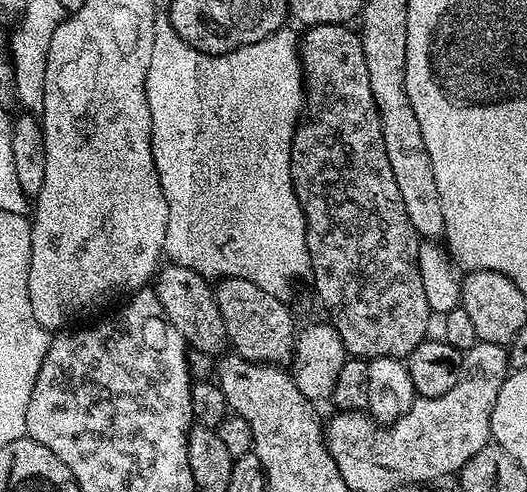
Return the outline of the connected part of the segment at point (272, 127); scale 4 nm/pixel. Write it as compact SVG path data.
M156 19L153 54L149 57L149 70L145 74L145 98L149 102L153 162L157 166L157 178L169 206L169 226L165 230L163 247L166 259L170 263L197 270L208 278L245 278L249 282L257 282L257 286L261 286L261 290L269 290L269 294L286 297L291 283L302 276L306 277L311 271L305 218L291 185L291 143L295 127L299 125L305 108L303 66L299 63L297 32L295 36L290 26L284 26L269 34L269 38L261 38L261 42L253 42L249 46L241 46L231 52L223 52L220 56L213 56L210 52L199 52L186 44L173 30L170 19Z

